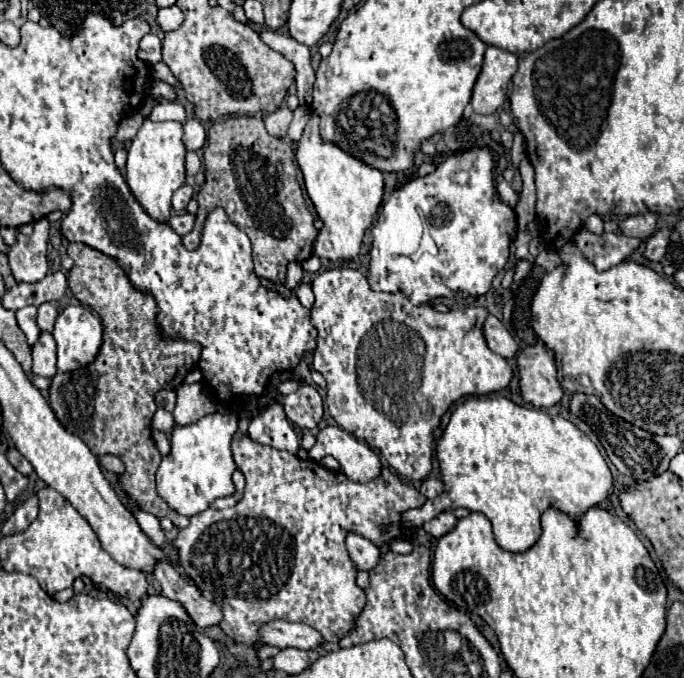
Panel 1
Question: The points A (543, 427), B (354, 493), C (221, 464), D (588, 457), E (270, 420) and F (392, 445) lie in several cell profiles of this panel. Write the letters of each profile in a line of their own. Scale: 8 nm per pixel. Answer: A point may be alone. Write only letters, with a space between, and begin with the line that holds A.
A D
B
C
E
F

